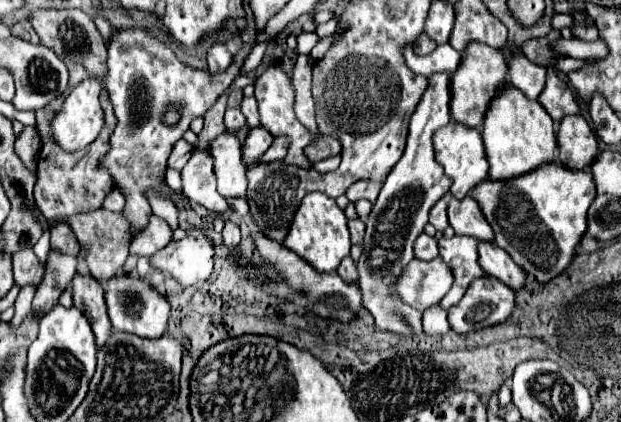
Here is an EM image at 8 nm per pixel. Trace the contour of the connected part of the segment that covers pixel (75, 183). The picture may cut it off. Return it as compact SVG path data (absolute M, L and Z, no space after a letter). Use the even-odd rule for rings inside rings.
M101 91L101 107L105 111L103 133L84 149L72 153L62 151L51 135L51 119L61 109L64 101L65 96L61 94L47 107L35 112L36 129L41 139L41 145L47 144L47 147L41 147L41 152L37 158L37 177L39 179L35 183L35 201L37 201L37 207L41 209L41 213L49 219L51 217L71 217L71 215L77 215L77 213L89 213L89 211L99 209L103 205L105 195L111 191L111 183L113 183L109 171L101 165L100 161L109 151L109 135L117 125L117 117L113 113L109 95L105 95Z

